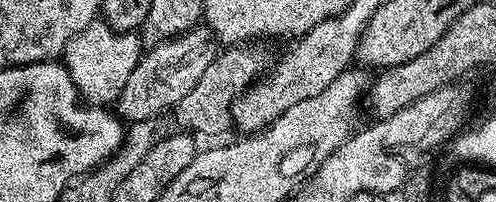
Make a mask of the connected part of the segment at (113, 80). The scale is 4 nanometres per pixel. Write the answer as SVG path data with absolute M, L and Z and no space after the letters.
M98 18L67 42L63 63L84 103L109 106L116 101L123 86L127 86L127 78L131 78L131 70L135 70L142 55L143 41L137 32L117 32L104 19Z

